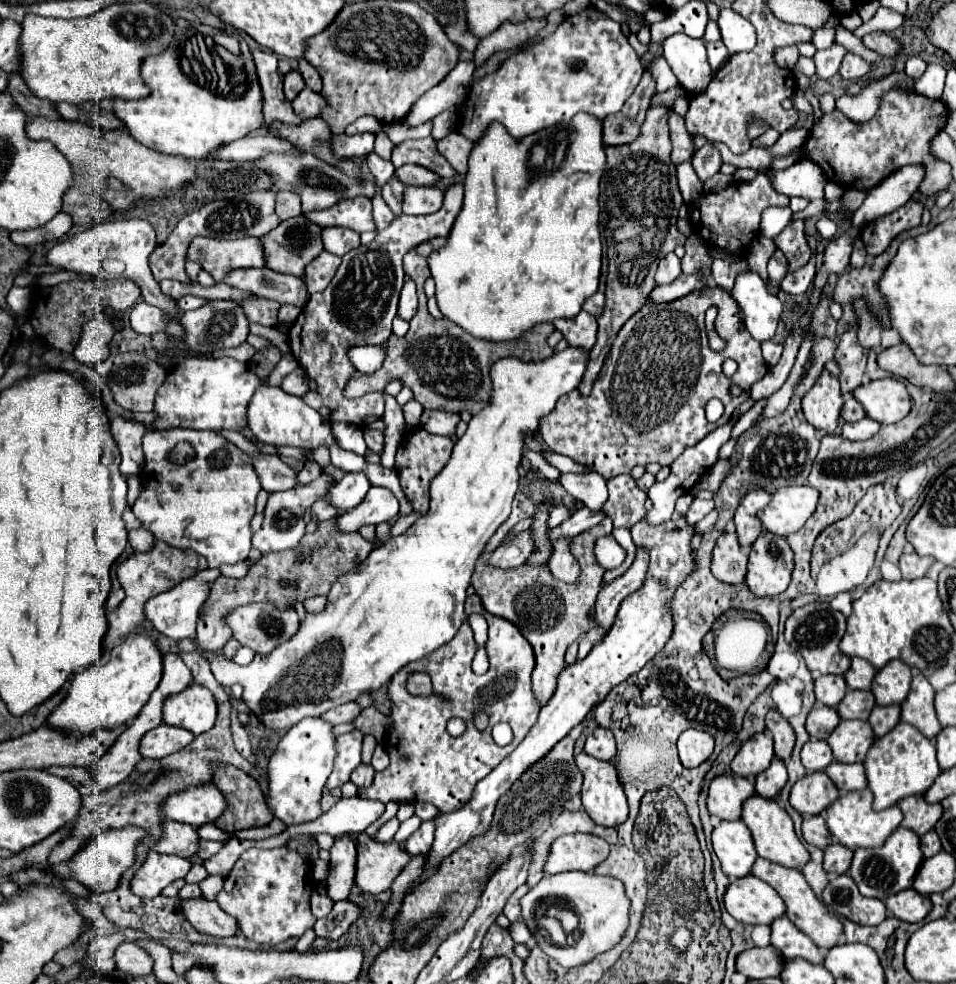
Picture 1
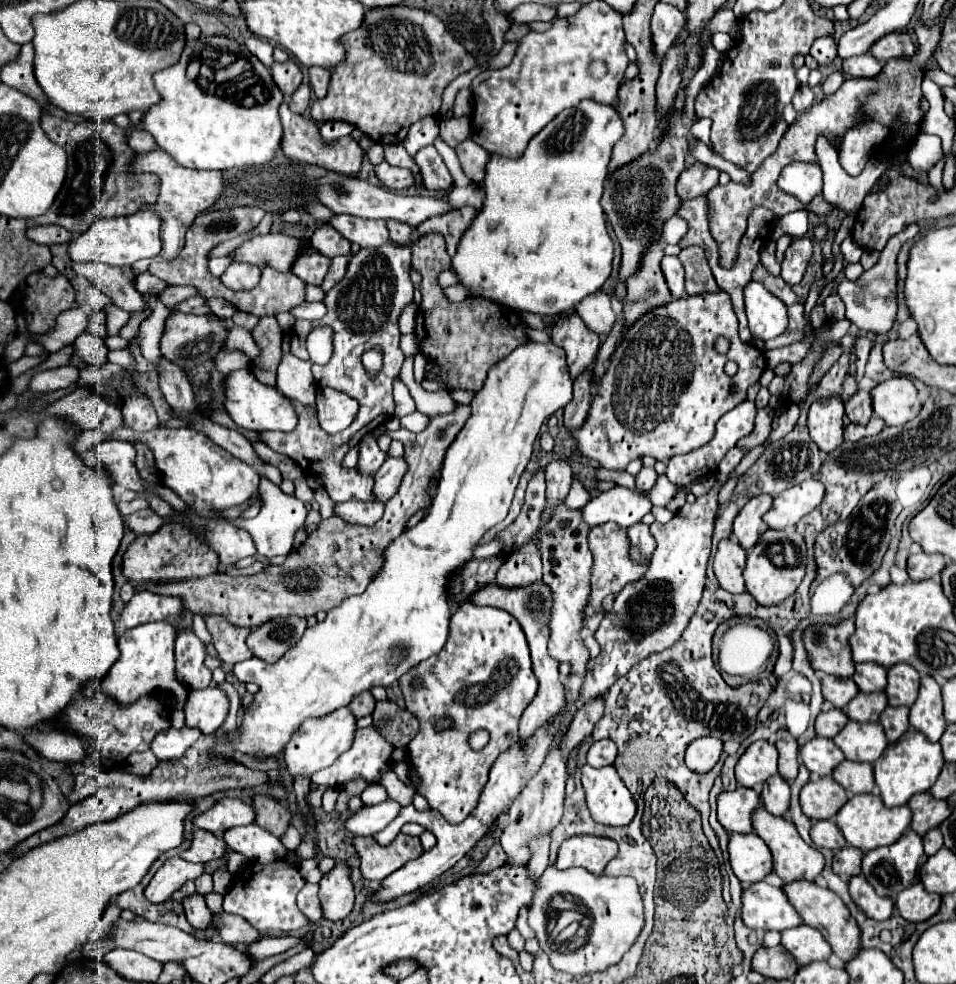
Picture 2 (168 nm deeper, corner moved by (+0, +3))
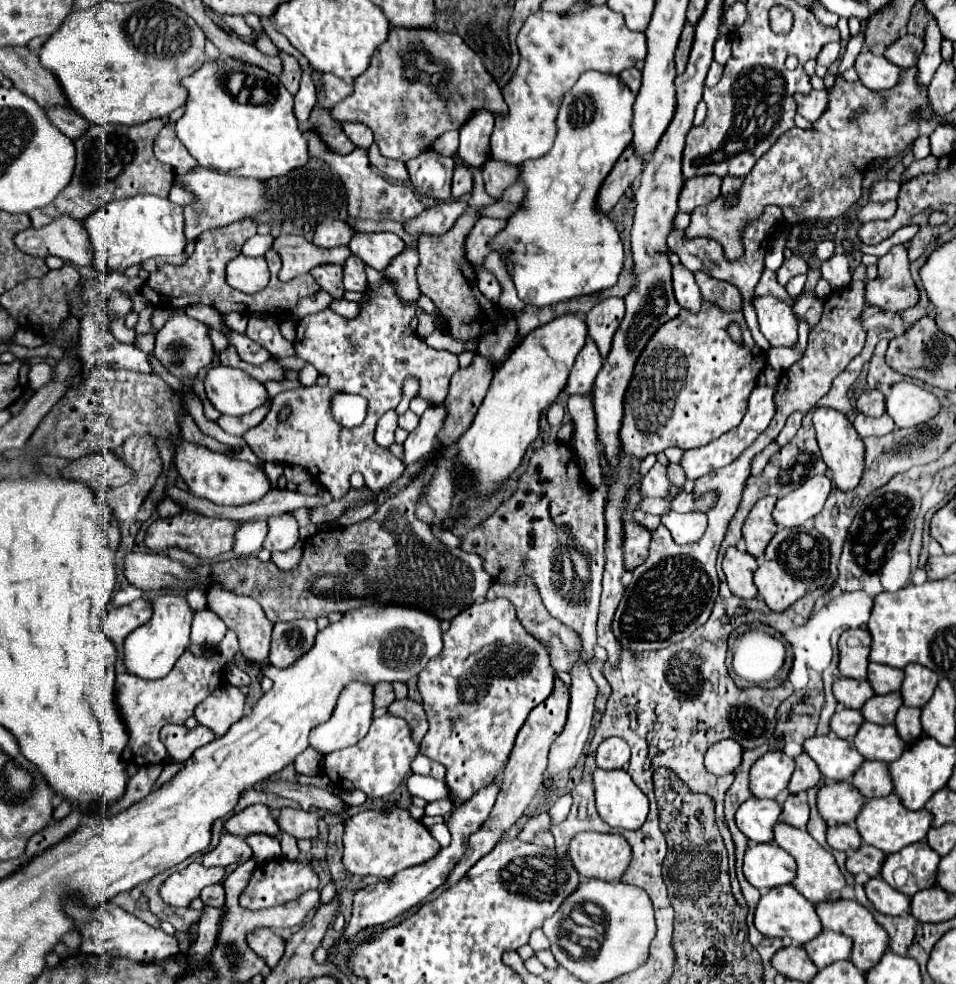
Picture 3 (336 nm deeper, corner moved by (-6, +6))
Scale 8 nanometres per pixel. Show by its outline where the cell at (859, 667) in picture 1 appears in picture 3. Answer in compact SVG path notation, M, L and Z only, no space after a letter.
M876 663L868 665L868 681L876 695L898 691L902 685L902 679L904 679L902 669L892 669L888 665L876 665Z

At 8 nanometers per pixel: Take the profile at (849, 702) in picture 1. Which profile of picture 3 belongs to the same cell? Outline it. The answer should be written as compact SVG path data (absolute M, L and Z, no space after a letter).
M894 691L894 693L870 697L864 703L864 707L860 709L860 713L870 723L890 725L890 723L894 723L894 717L896 717L896 711L900 709L900 705L902 705L902 697L898 691Z

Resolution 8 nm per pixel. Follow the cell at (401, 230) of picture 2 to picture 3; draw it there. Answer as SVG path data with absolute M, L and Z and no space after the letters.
M404 247L400 257L394 257L392 265L388 265L386 277L396 285L398 297L402 301L416 301L420 295L416 283L416 267L418 267L418 251L414 247Z

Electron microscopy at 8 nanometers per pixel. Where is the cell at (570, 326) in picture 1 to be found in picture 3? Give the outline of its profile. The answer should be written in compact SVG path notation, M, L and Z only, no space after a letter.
M588 337L588 343L584 345L584 349L578 353L576 363L570 371L568 377L568 385L566 385L566 393L568 395L576 395L576 393L588 393L592 391L592 385L596 381L596 373L602 367L602 359L600 359L600 351L594 347L596 343L592 341L592 337Z

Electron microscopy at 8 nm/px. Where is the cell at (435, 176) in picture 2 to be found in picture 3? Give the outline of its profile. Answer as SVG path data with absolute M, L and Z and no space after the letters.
M456 167L454 169L454 177L452 177L452 197L460 199L464 195L468 195L472 191L472 175L468 169L464 167Z

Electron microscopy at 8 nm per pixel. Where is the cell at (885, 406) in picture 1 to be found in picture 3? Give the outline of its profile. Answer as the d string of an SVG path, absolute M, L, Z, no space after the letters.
M910 381L892 385L890 395L886 397L886 413L894 419L896 427L914 427L924 423L934 417L938 409L938 399Z

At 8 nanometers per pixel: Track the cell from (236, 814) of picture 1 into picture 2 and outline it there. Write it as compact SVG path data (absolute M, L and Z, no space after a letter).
M254 796L254 810L256 810L256 824L266 828L276 838L282 838L290 826L292 812L288 806L280 804L270 796Z

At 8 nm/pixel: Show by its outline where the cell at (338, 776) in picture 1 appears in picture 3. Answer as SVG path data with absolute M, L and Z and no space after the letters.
M382 715L372 721L368 735L352 747L334 751L324 757L324 771L330 777L334 787L342 789L360 789L370 799L390 795L408 775L410 763L418 753L418 745L410 737L406 721L394 715Z

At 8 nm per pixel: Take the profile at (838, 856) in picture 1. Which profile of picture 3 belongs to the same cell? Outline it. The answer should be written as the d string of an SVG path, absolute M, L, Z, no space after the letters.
M860 845L848 859L846 859L846 869L856 875L856 873L866 873L870 877L876 877L882 869L886 855L880 853L880 849L872 849L872 845Z

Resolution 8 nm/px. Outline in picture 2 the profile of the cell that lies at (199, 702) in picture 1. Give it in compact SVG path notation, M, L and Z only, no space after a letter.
M218 686L190 690L184 706L186 724L202 730L202 734L214 734L224 724L228 710L230 700Z

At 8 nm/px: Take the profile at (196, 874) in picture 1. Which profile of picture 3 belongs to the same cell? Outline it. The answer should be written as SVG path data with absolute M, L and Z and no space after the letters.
M220 883L216 885L208 885L202 889L200 893L204 905L212 905L212 907L222 907L224 905L224 887Z

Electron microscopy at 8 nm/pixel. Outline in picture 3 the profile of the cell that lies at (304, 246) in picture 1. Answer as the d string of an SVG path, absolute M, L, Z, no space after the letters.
M318 265L310 271L310 275L318 281L318 285L328 291L332 297L340 299L344 293L342 285L342 267L340 265Z

